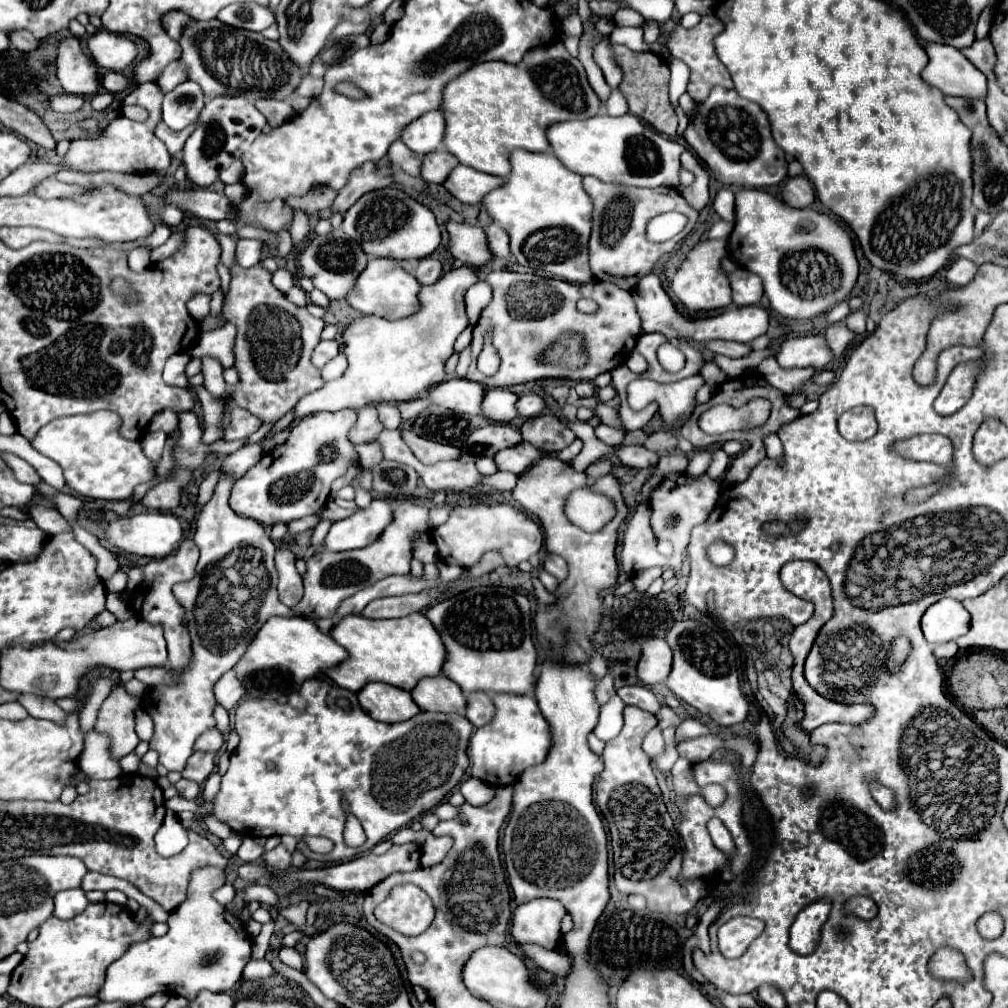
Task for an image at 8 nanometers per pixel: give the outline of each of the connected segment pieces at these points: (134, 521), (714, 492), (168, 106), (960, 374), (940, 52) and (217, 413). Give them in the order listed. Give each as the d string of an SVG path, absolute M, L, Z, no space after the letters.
M144 512L132 518L116 518L108 526L108 544L120 548L128 554L138 554L146 558L164 558L168 556L178 542L182 540L182 526L176 516L166 512Z
M678 474L678 478L674 478L674 480L664 478L660 482L660 486L652 492L652 496L650 496L650 510L652 510L650 526L658 540L672 542L672 546L674 546L672 568L682 564L686 546L690 542L692 528L696 524L702 524L710 516L718 496L720 496L720 480L714 480L708 474L700 474L700 476Z
M186 80L164 96L162 120L172 130L182 130L198 118L202 108L204 108L204 92L200 84Z
M981 361L957 365L953 370L953 375L948 377L940 396L936 398L934 408L946 416L960 410L970 399L974 383L981 369Z
M926 44L930 58L922 72L922 78L936 86L944 96L956 98L986 98L988 80L986 76L964 58L964 54L948 44Z
M204 386L196 388L198 400L202 404L202 420L204 420L204 432L202 442L212 444L216 440L224 440L226 424L230 422L230 412L234 408L232 390L228 390L222 396L212 396Z

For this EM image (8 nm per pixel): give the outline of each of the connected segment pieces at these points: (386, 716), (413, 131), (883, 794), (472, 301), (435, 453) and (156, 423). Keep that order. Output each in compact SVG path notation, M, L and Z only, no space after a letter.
M372 682L370 686L364 686L362 692L358 692L360 706L378 722L404 722L420 714L422 710L412 700L412 694L406 690L398 690L390 684L378 684Z
M436 110L436 112L424 114L422 118L406 126L406 132L402 132L402 140L410 150L418 154L430 154L442 146L444 128L446 128L444 114Z
M872 782L872 784L870 784L870 794L872 794L872 798L874 798L874 800L884 808L884 810L890 810L890 808L896 806L894 792L888 790L886 786L878 784L878 782Z
M476 282L466 292L466 314L470 328L474 328L474 324L480 318L480 312L490 304L490 300L492 300L492 288L486 282Z
M410 428L402 430L402 438L410 446L410 450L416 454L416 458L424 464L436 464L440 460L458 460L458 456L462 454L460 448L452 444L440 444L440 442L422 438Z
M164 410L154 416L148 430L149 432L163 431L166 435L170 435L176 429L178 422L178 416L174 412Z

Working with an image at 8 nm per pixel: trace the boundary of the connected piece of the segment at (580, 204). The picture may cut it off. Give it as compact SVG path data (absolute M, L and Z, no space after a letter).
M514 150L510 154L510 162L512 162L512 172L506 178L506 184L500 186L498 190L492 190L484 198L484 208L488 210L490 218L500 222L504 230L510 234L510 248L518 264L528 266L530 262L530 268L552 274L566 282L576 282L576 284L592 282L594 276L590 274L590 268L588 268L588 240L592 232L592 210L594 208L592 208L592 198L582 186L582 176L568 170L550 152L534 154L534 152Z

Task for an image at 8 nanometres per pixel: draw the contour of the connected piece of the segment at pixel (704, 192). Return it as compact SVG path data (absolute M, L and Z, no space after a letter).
M682 156L682 166L686 170L690 170L696 180L692 186L680 186L678 192L692 204L696 206L696 210L702 210L708 204L708 172L704 170L704 166L700 162L696 162L694 156Z

